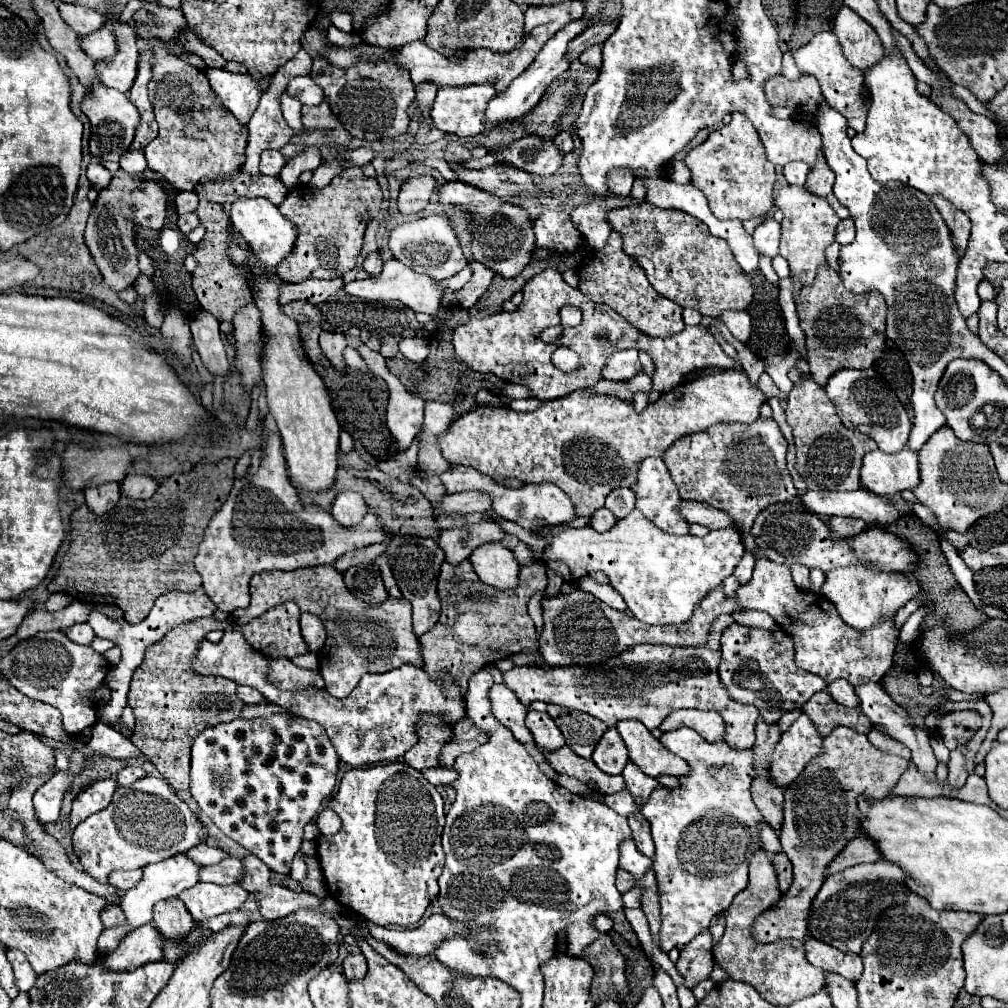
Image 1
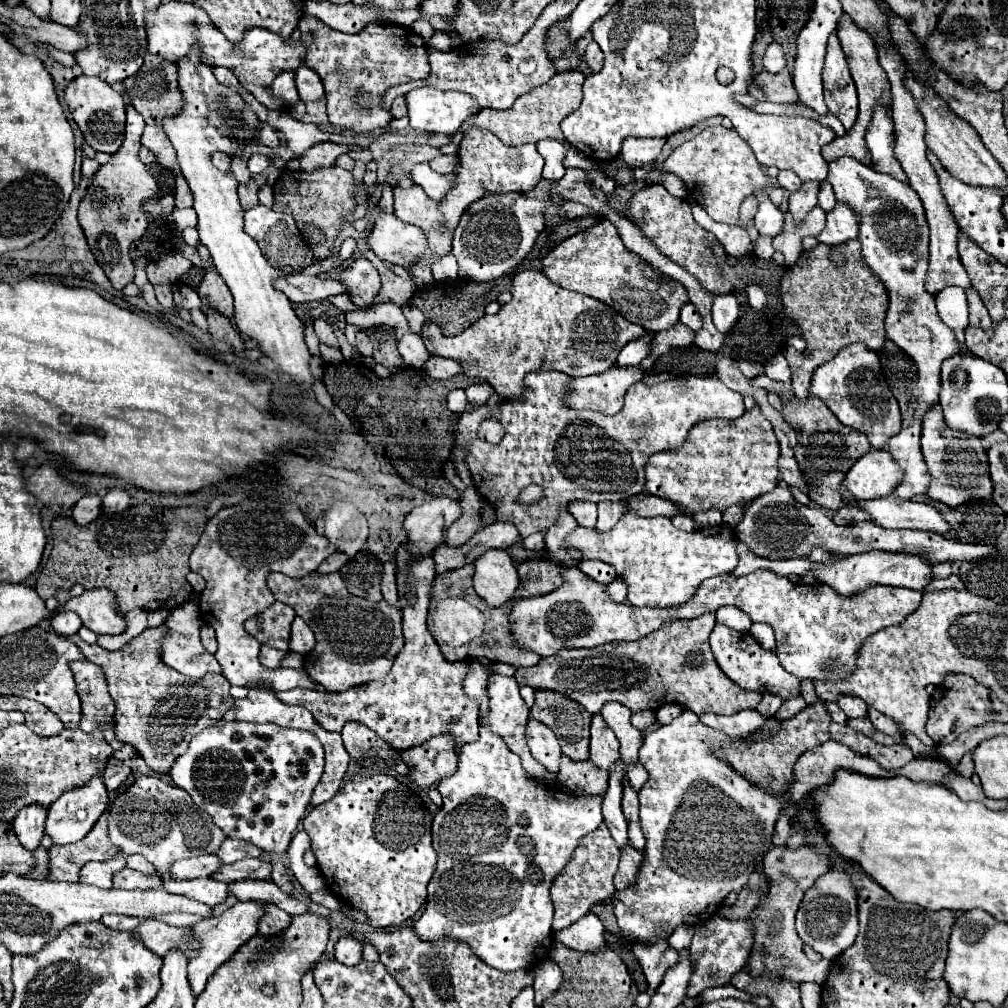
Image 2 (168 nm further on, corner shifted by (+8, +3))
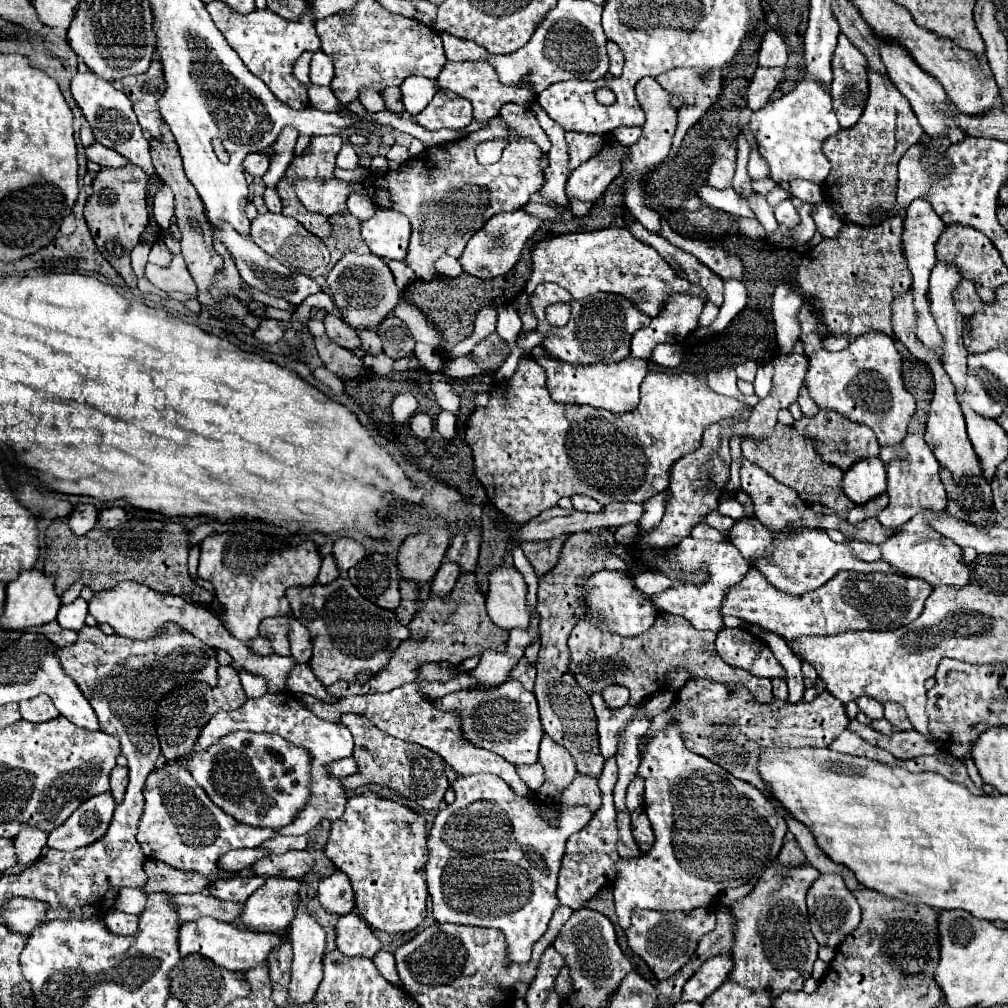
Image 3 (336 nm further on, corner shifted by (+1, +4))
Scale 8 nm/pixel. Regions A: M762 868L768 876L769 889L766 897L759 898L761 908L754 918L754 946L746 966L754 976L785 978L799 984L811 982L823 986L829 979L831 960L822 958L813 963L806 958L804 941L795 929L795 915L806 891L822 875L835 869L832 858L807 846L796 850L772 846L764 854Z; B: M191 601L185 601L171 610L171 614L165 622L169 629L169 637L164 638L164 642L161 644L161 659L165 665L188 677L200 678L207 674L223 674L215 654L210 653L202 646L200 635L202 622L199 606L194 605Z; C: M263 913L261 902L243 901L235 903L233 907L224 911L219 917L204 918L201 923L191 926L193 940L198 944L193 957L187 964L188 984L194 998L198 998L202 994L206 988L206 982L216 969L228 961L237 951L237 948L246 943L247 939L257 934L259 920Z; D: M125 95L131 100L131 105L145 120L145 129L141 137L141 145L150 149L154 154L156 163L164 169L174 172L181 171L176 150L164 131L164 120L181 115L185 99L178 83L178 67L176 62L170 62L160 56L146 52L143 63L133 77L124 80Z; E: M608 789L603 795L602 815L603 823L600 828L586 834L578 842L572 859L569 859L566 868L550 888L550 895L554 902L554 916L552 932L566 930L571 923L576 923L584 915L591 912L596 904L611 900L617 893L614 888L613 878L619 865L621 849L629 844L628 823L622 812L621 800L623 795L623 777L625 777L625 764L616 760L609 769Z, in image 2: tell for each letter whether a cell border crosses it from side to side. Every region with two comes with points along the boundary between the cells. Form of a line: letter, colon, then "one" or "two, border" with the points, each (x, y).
A: one
B: one
C: one
D: one
E: two, border (603, 821), (615, 845), (620, 850)

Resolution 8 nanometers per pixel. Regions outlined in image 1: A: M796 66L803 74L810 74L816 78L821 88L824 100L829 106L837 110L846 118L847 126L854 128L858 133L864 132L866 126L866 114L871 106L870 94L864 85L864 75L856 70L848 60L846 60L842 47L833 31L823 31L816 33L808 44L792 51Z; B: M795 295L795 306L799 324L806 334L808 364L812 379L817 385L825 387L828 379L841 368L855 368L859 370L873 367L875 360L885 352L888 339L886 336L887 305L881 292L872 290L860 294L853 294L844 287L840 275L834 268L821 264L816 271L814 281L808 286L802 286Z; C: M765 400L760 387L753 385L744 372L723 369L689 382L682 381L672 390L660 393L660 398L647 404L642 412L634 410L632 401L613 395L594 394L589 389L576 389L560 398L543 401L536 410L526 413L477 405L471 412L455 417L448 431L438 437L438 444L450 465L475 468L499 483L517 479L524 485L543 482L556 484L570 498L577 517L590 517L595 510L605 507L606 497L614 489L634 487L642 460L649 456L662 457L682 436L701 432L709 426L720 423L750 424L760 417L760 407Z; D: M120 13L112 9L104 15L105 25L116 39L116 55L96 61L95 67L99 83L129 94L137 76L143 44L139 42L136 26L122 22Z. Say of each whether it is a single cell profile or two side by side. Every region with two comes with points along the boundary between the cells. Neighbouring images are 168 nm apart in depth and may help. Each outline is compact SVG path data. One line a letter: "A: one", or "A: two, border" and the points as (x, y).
A: one
B: one
C: one
D: one

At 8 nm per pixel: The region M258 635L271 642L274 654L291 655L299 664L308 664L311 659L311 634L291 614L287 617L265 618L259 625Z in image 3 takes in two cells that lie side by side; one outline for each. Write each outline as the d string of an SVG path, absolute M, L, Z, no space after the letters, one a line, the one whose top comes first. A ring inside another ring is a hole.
M293 615L287 617L265 618L259 625L259 636L271 642L274 654L279 656L290 655L290 643L287 636L289 622Z
M294 616L289 622L287 636L291 657L295 659L296 663L308 664L312 656L311 634L304 629L303 624L296 620Z

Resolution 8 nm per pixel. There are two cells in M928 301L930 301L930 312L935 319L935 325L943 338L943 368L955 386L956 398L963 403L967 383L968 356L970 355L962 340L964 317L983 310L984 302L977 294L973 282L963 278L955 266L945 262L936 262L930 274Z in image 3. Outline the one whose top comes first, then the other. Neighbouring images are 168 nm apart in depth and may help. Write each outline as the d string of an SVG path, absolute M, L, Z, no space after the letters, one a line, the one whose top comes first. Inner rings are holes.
M936 262L933 271L930 274L928 301L930 301L930 312L935 319L935 325L939 329L939 334L943 338L943 354L942 363L945 372L951 382L953 382L956 389L956 398L959 402L964 401L964 392L966 391L967 371L968 371L968 356L967 349L965 348L962 340L962 330L964 324L964 317L959 311L956 310L954 304L954 290L961 282L961 273L951 264L945 262Z
M962 278L959 285L954 290L955 308L963 317L978 313L983 310L984 302L977 294L973 282Z

